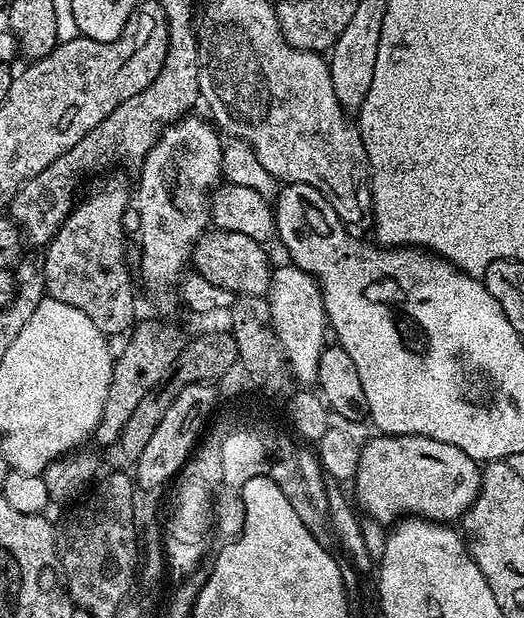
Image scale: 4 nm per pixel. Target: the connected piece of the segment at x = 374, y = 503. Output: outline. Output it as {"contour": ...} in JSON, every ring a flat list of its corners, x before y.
{"contour":[[374,434,361,447,359,464,352,479,352,485,354,485,352,496,357,507,359,509,362,507,369,519,378,520,384,526,393,525,403,518,458,522,472,506,480,490,481,481,482,468,479,461,473,460,471,456,464,454,464,450,448,442,436,442,436,438,427,436]]}

